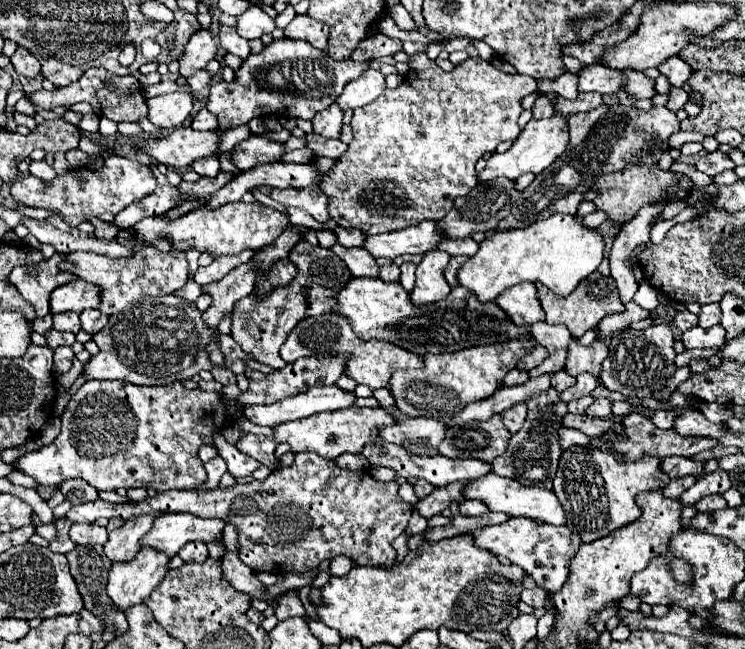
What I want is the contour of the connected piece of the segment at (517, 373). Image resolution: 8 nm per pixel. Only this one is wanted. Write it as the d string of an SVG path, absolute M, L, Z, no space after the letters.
M514 368L510 374L506 374L506 378L504 378L504 386L512 386L512 384L522 384L522 382L526 382L530 376L528 376L528 372L526 370L518 370L518 368Z

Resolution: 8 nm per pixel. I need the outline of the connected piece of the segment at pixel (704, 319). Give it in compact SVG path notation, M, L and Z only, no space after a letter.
M704 304L702 306L702 310L700 310L700 326L702 328L710 328L710 326L714 326L714 324L718 324L720 322L720 318L722 318L722 310L720 310L720 304Z

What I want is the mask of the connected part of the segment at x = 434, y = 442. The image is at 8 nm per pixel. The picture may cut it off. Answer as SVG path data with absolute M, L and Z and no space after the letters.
M402 416L396 426L382 430L382 438L404 446L418 456L436 456L438 444L444 440L448 426L434 418L408 418Z

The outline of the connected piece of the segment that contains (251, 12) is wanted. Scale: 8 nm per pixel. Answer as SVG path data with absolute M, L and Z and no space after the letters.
M250 6L244 14L240 14L236 24L238 34L246 40L262 38L262 34L270 34L274 28L276 28L274 20L266 12L262 12L258 6Z

